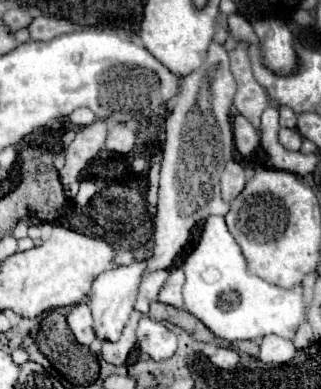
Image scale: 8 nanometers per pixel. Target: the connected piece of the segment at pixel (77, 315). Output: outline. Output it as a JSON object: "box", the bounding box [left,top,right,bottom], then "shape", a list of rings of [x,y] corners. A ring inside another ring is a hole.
{"box":[68,304,96,346],"shape":[[[86,304],[72,306],[72,310],[68,312],[68,326],[70,326],[72,334],[76,336],[76,340],[84,346],[90,346],[90,342],[96,338],[94,330],[92,330],[90,308]]]}

